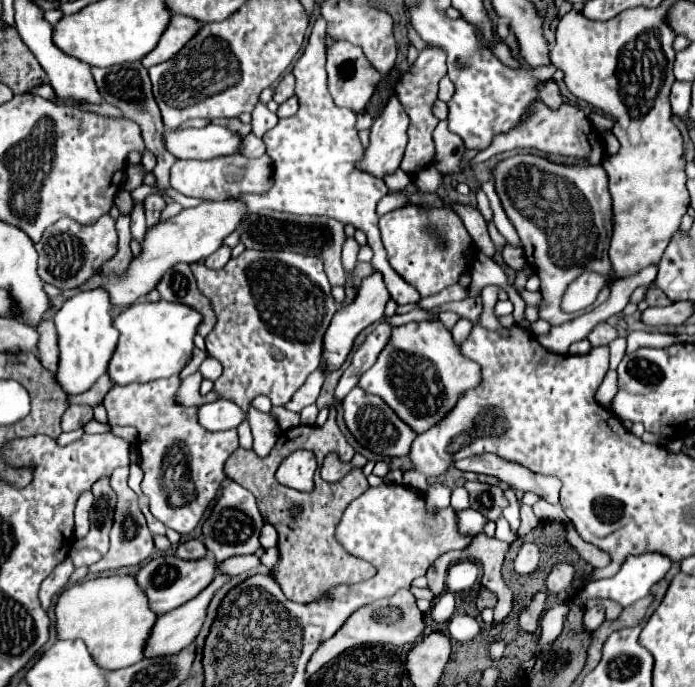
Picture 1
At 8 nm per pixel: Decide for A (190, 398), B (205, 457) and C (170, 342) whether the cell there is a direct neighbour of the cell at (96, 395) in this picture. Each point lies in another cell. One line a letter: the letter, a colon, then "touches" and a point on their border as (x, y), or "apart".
A: apart
B: touches (107, 392)
C: touches (110, 378)

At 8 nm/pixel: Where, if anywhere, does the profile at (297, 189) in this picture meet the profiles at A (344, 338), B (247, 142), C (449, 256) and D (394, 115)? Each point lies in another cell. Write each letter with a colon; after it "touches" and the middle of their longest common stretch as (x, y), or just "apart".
A: touches (383, 282)
B: touches (264, 144)
C: touches (390, 263)
D: touches (365, 170)

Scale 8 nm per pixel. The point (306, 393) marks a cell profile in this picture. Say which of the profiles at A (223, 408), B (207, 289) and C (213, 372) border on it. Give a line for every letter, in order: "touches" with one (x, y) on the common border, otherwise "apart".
A: apart
B: touches (300, 385)
C: apart

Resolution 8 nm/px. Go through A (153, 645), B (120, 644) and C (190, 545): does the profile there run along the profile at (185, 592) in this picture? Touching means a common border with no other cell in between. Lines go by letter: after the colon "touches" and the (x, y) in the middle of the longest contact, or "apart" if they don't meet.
A: touches (189, 600)
B: touches (146, 597)
C: touches (186, 559)

